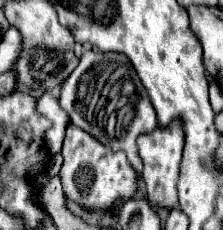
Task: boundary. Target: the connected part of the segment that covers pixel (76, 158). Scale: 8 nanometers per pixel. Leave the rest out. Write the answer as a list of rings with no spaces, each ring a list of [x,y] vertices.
[[[76,126],[66,128],[66,138],[62,146],[62,168],[60,178],[66,192],[66,198],[76,202],[78,206],[96,212],[96,214],[118,214],[122,204],[134,198],[138,190],[138,172],[130,166],[124,152],[112,152],[88,136],[84,130]]]

